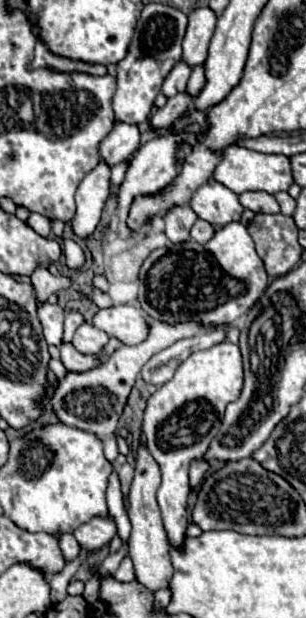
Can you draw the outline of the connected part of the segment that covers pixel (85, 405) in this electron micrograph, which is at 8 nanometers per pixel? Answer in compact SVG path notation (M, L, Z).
M150 321L146 341L142 341L138 345L122 345L118 351L114 351L114 355L110 355L104 363L100 363L98 367L94 367L90 371L82 371L82 373L66 371L66 375L56 381L56 389L50 397L50 405L52 405L54 415L70 427L96 433L106 445L106 459L114 463L114 459L118 455L116 427L118 427L118 421L124 413L126 401L130 397L130 391L136 383L136 377L138 377L142 365L152 355L170 347L178 339L194 337L202 331L206 331L206 327L198 321L186 321L186 323L176 323L176 325L168 325L162 321Z

